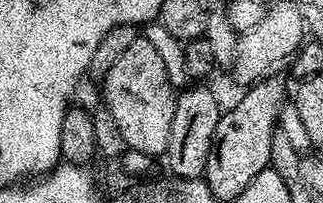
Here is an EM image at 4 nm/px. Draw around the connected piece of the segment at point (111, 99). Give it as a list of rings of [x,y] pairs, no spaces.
[[[137,35],[101,82],[102,104],[113,115],[113,120],[125,139],[127,149],[149,155],[152,159],[164,156],[169,147],[169,130],[173,128],[173,111],[177,96],[176,86],[171,84],[165,71],[165,63],[157,56],[153,43],[145,35]]]

